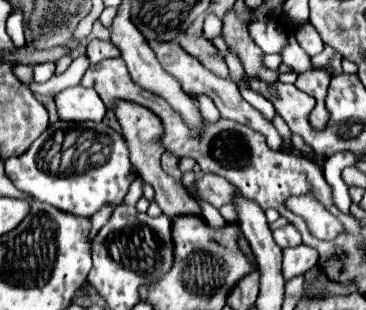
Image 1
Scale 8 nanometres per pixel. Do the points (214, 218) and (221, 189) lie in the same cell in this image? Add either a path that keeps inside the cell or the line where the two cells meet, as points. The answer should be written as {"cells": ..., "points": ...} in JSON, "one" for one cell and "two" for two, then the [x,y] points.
{"cells":"two","points":[[196,193],[199,195],[200,199],[203,199],[204,201],[206,201],[206,203],[212,204],[215,208],[219,209]]}

